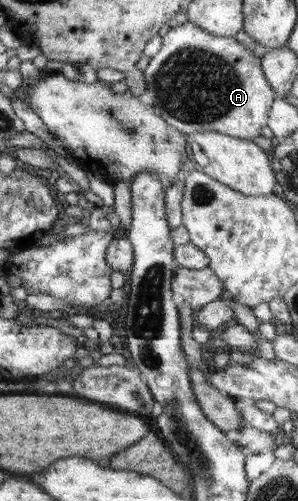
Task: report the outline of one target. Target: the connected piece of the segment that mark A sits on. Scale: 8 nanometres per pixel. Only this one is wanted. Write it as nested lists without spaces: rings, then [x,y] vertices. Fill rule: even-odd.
[[[188,21],[171,28],[163,37],[161,50],[146,67],[146,96],[172,127],[186,135],[216,131],[237,139],[253,140],[260,137],[262,127],[268,125],[270,110],[278,97],[264,74],[261,59],[235,37],[212,35]]]

